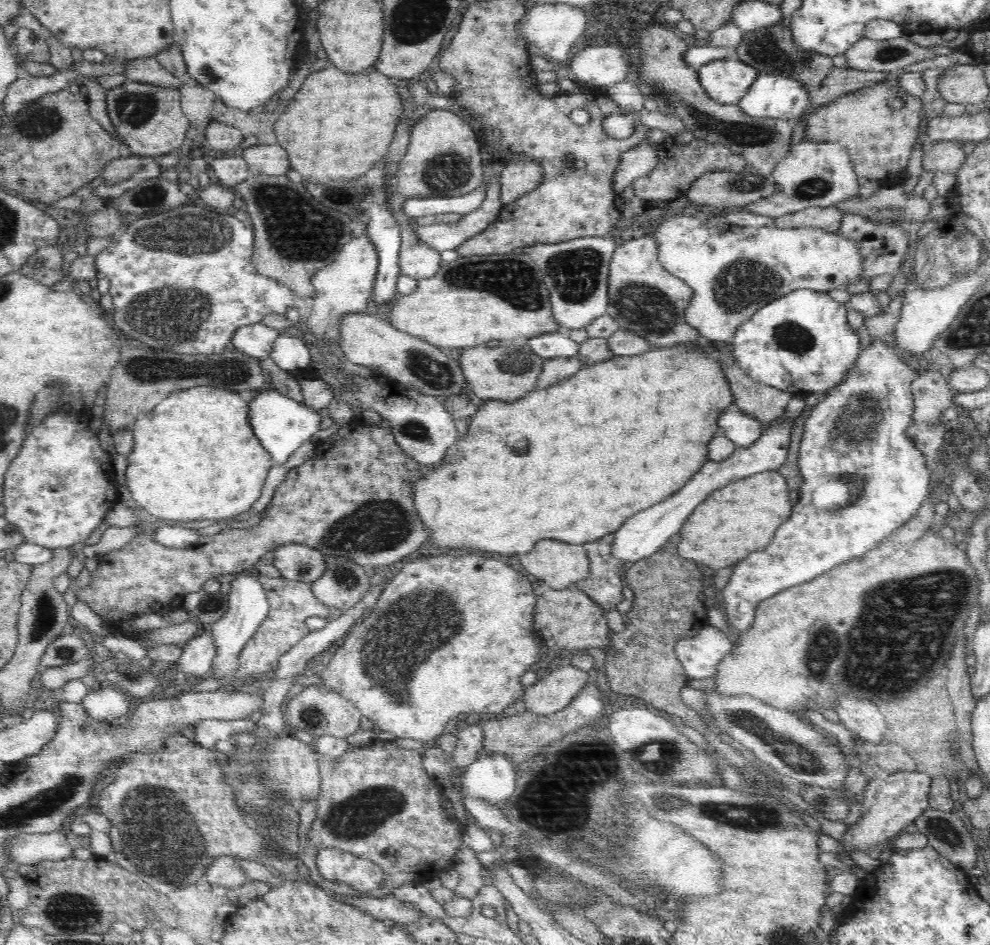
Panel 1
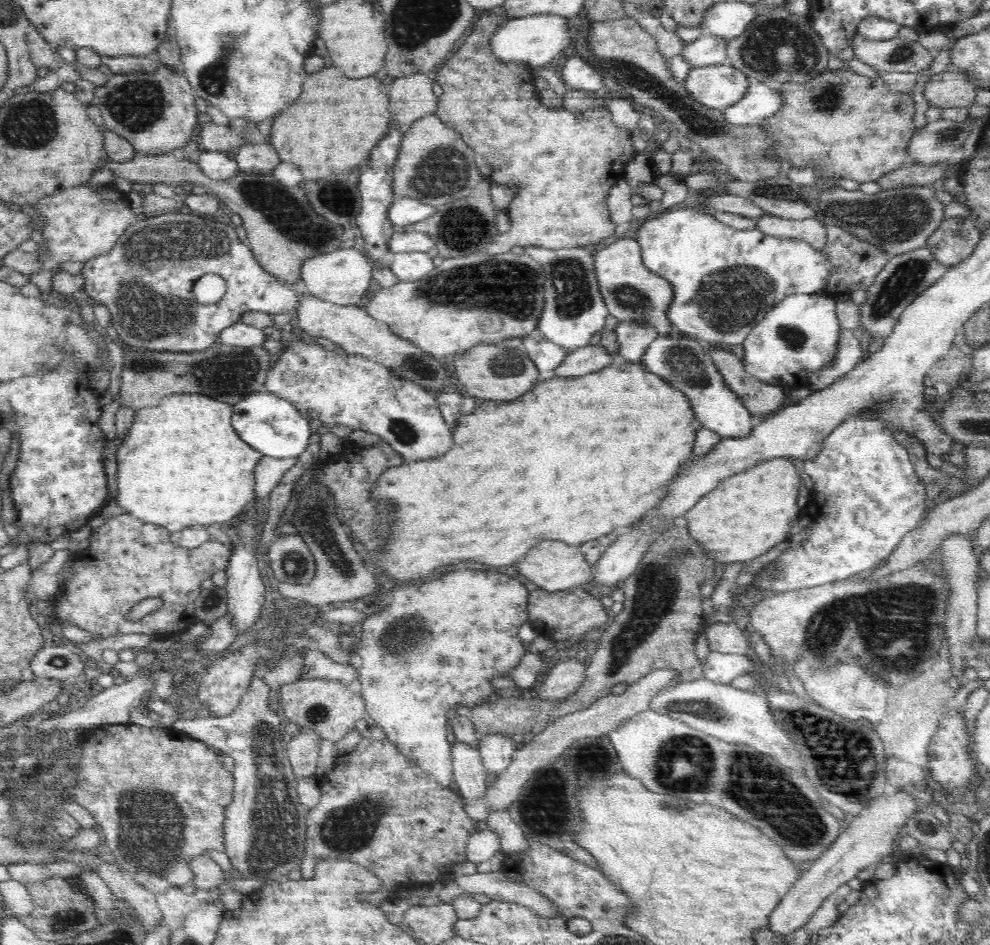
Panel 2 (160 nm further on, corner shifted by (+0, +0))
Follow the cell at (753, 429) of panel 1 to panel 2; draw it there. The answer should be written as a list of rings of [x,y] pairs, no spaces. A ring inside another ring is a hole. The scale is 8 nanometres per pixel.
[[[659,335],[641,360],[650,374],[662,378],[664,382],[672,384],[674,390],[686,395],[686,399],[690,401],[690,409],[702,428],[713,430],[724,438],[745,437],[756,425],[756,419],[743,406],[741,399],[724,383],[724,377],[718,373],[707,352],[708,346],[704,342],[692,339],[689,335]]]

